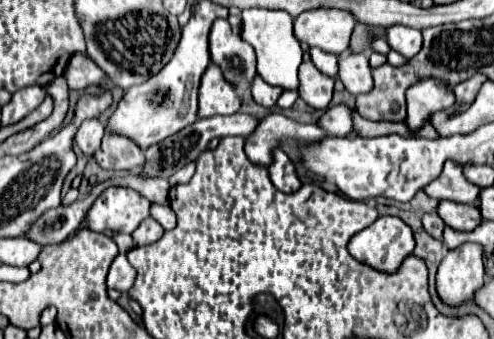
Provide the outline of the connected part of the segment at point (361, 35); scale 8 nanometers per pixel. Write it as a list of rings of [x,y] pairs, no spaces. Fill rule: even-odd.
[[[357,23],[353,35],[351,35],[351,45],[349,49],[351,51],[365,51],[367,49],[367,41],[369,41],[369,35],[383,35],[383,29],[375,29],[375,27],[365,27],[361,23]]]

